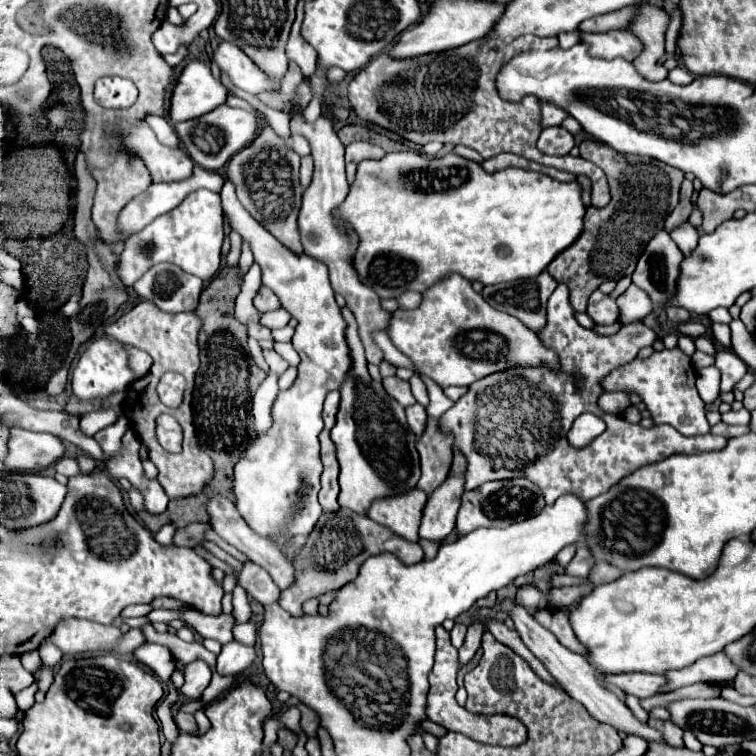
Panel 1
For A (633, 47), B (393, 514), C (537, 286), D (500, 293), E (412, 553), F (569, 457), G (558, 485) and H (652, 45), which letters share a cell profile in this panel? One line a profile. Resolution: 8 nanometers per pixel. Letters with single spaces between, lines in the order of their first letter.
A
B
C D
E
F G
H

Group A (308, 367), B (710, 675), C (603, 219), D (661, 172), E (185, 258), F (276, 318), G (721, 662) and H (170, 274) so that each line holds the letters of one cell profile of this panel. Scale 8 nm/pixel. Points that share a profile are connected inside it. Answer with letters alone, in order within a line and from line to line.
A
B G
C D
E
F
H

